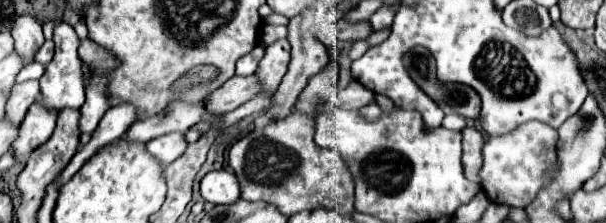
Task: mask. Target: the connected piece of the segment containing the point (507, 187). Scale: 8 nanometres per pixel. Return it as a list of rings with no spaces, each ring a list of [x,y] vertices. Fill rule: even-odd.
[[[529,121],[505,135],[487,135],[483,143],[483,167],[479,171],[481,187],[493,203],[509,207],[527,207],[557,167],[557,131],[545,123]]]

